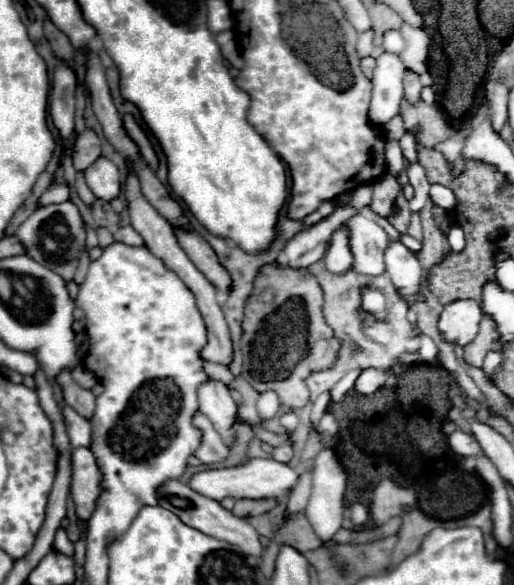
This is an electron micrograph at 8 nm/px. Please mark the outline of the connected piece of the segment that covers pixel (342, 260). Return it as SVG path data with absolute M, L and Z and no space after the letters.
M335 230L329 250L325 254L325 266L333 274L345 274L353 266L351 250L347 250L347 230Z

